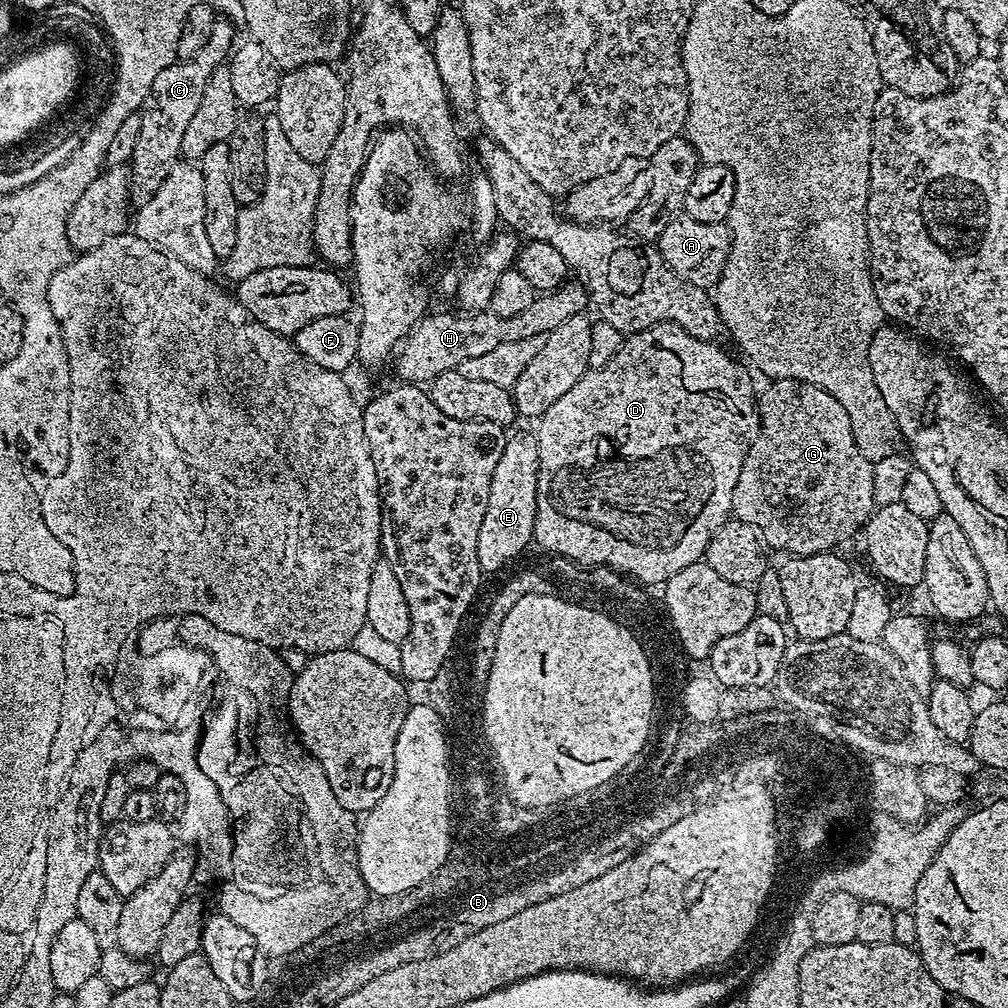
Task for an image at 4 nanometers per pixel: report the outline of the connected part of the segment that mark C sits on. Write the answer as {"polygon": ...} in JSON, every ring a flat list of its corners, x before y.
{"polygon":[[218,18,210,29,210,38,206,38,202,50,198,50,189,60,177,59,176,63,166,66,154,78,154,86,145,98,142,111,141,134,130,161,130,200,133,205,145,204,162,186,166,174,181,159,182,137,186,134,186,126,198,106,202,103,202,93,206,90,206,82,214,70,221,67,231,57,237,43,237,25,229,19]]}

